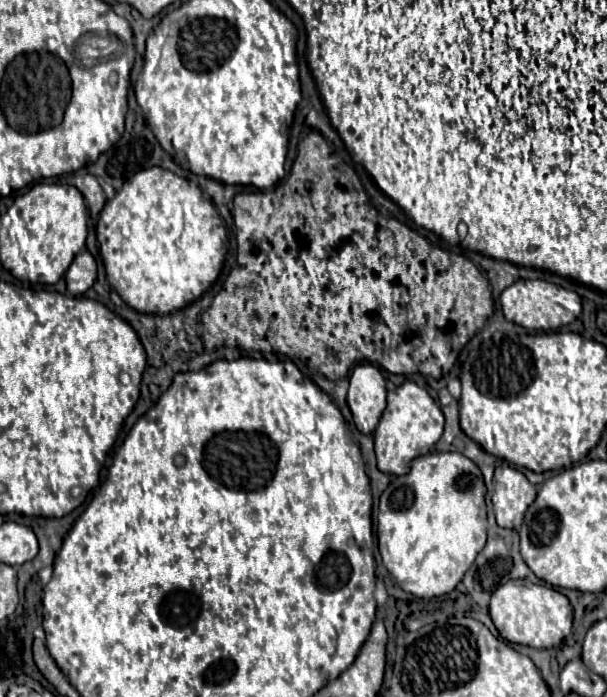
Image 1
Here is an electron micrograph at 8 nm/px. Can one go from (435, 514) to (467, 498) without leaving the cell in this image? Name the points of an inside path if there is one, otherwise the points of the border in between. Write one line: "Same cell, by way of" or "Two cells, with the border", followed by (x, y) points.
Same cell, by way of (453, 509)

